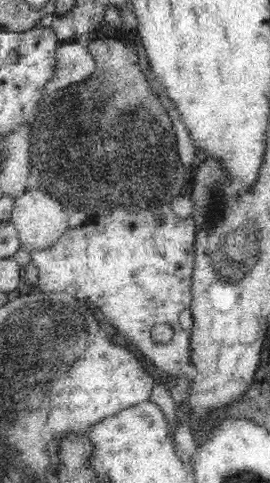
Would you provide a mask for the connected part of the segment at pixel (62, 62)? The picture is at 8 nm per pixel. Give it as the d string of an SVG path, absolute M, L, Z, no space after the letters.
M82 40L60 45L57 51L56 68L52 72L54 76L42 88L44 89L42 101L54 96L64 86L88 78L95 68L95 59L88 51L87 46L82 43Z

